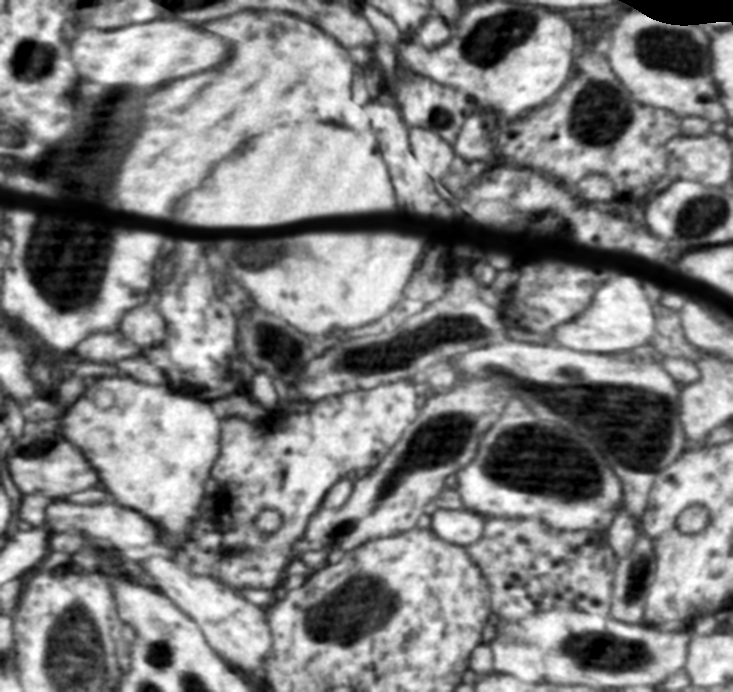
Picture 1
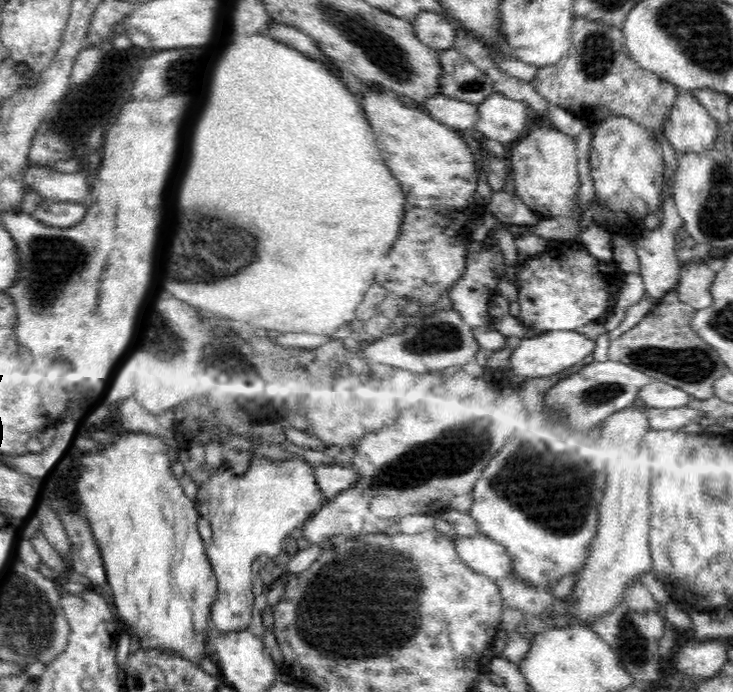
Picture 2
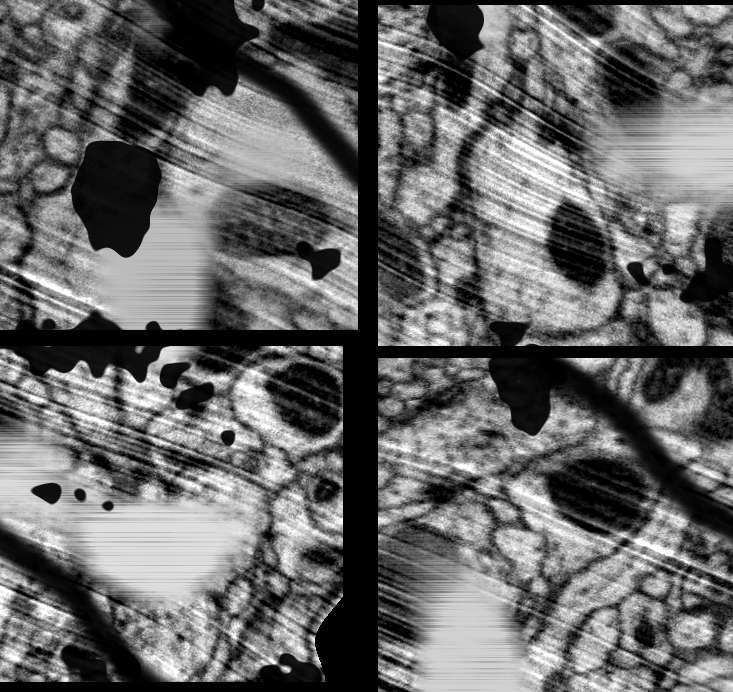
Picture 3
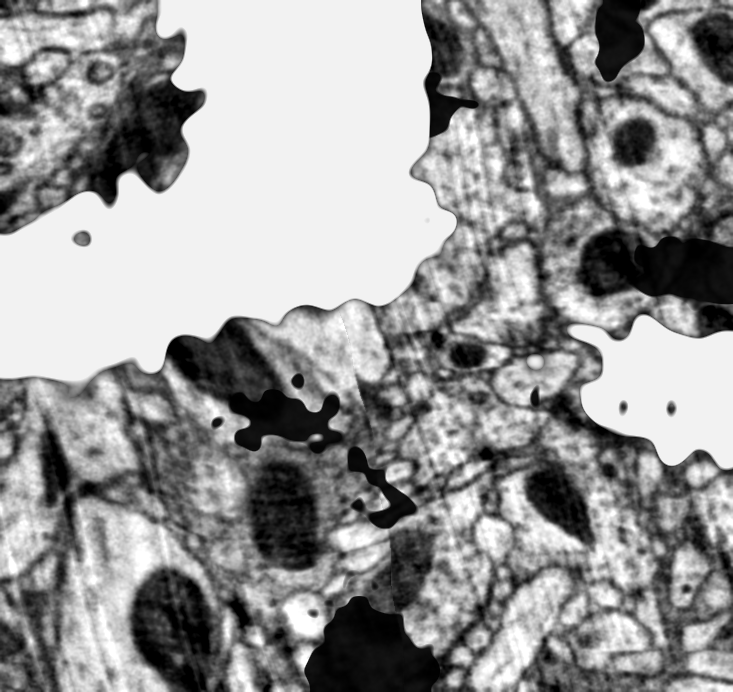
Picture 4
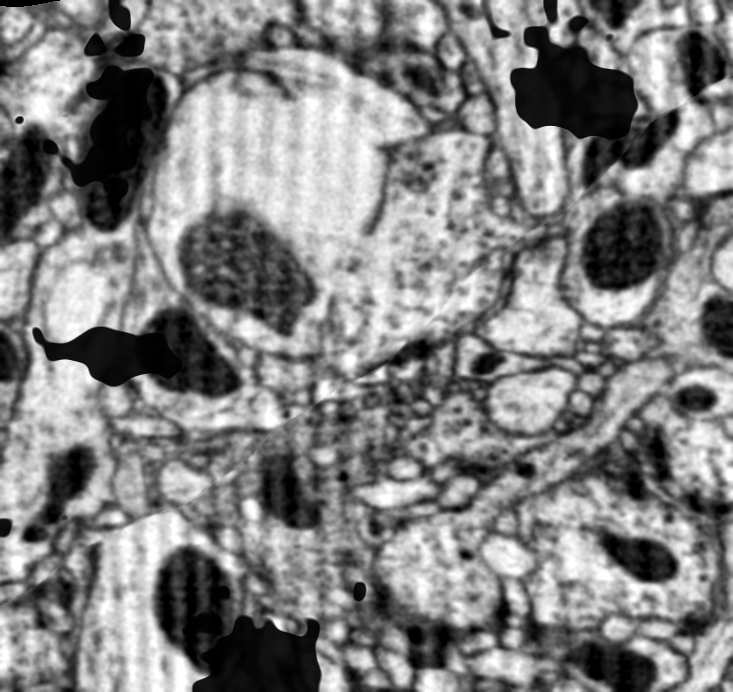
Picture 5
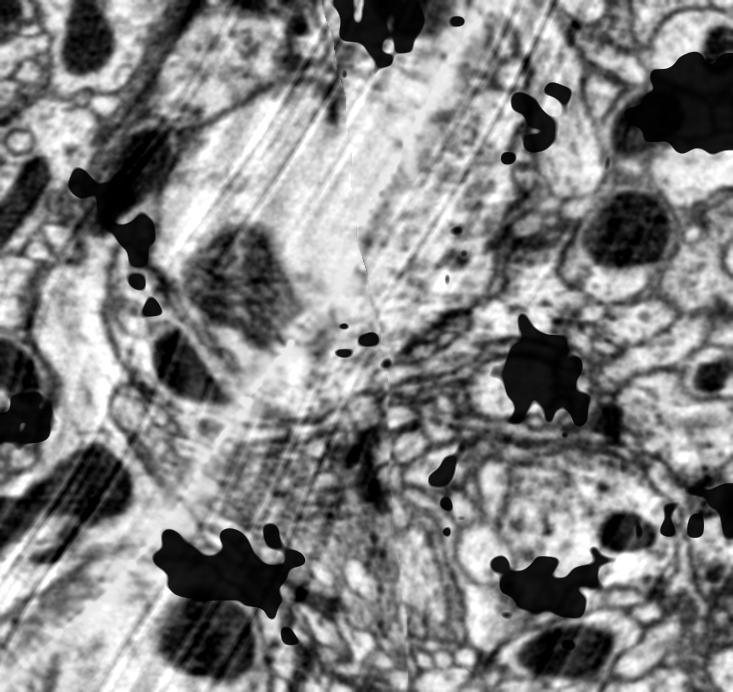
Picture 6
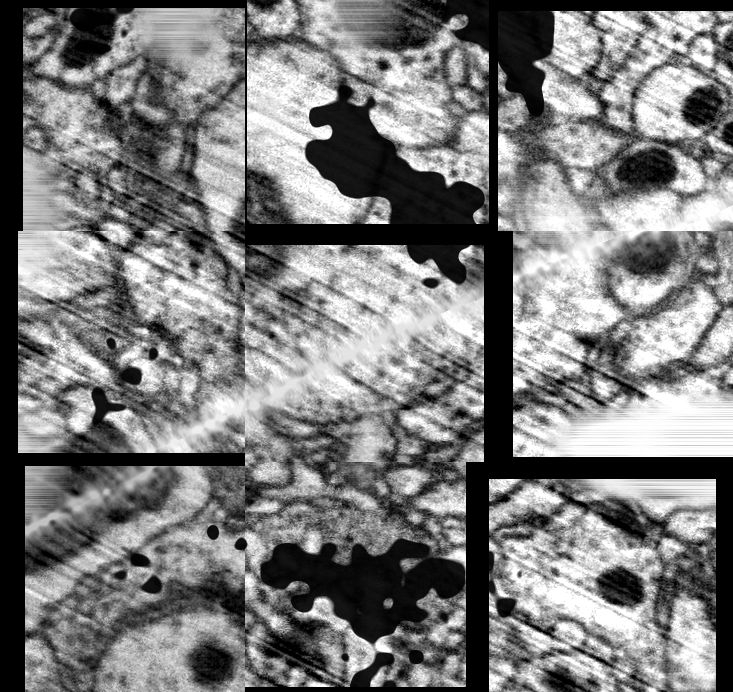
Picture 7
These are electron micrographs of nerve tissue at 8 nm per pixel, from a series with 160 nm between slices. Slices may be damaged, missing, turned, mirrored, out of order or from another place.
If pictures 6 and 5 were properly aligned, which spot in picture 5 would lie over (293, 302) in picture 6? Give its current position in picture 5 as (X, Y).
(283, 263)

